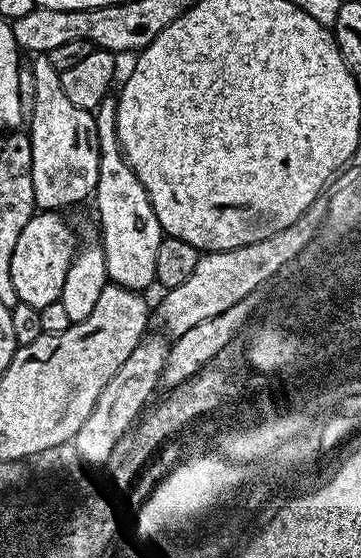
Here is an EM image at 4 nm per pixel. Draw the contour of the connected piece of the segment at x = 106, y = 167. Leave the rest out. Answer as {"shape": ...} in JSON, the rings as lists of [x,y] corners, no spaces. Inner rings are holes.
{"shape":[[[108,96],[94,114],[98,133],[98,179],[92,202],[98,205],[98,222],[102,225],[100,245],[107,279],[116,286],[146,292],[149,286],[155,285],[156,251],[164,235],[144,184],[140,184],[136,172],[126,162],[116,128],[117,111],[117,97]]]}

